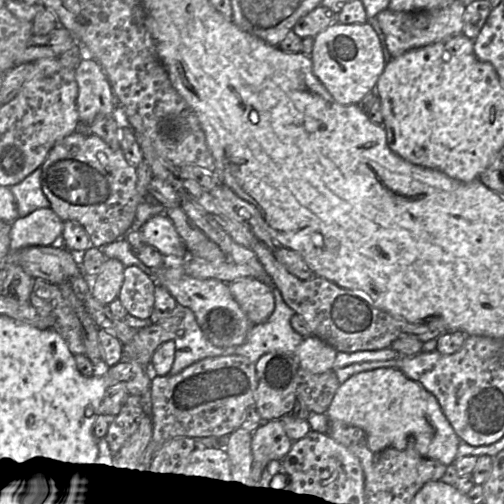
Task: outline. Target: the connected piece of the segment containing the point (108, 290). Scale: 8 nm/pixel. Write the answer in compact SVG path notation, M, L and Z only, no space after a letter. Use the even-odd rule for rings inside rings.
M106 259L101 272L92 279L90 293L102 304L117 299L124 280L125 266L117 259Z

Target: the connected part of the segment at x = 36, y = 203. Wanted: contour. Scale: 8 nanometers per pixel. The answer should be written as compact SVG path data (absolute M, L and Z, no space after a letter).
M40 168L9 189L15 197L19 218L38 209L50 207L50 203L42 191Z

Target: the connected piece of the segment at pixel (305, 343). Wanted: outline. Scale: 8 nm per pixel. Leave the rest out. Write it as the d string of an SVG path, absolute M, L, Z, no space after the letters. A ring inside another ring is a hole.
M316 336L303 338L294 353L300 368L313 374L332 371L337 351Z

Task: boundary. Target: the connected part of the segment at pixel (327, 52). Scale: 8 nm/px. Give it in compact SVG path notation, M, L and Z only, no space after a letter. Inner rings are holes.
M368 22L333 23L314 37L310 57L313 73L341 105L357 104L366 94L375 92L377 81L386 66L379 37Z

